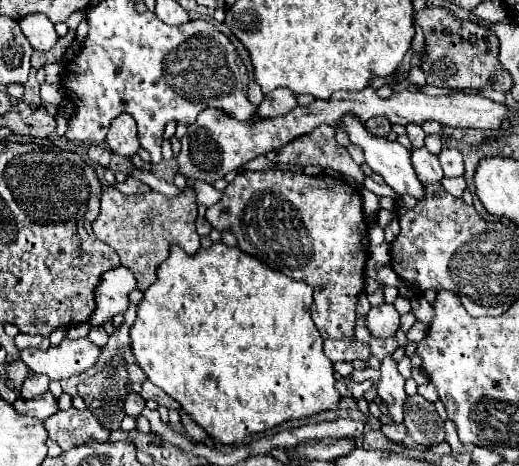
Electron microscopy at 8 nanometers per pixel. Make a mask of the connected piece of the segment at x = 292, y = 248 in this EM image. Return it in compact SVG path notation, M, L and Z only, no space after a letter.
M290 169L240 171L236 179L226 187L222 199L216 205L208 207L206 219L212 223L214 229L234 233L238 247L244 253L296 281L306 281L314 287L310 317L322 337L354 337L356 301L360 291L364 289L364 265L368 257L368 225L364 223L362 197L354 187L336 177L312 177L294 173Z

